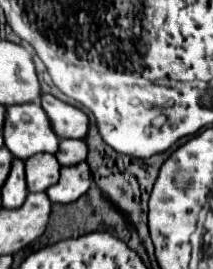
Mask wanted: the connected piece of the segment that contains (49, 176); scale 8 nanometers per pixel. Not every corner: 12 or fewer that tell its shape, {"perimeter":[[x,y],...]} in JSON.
{"perimeter":[[55,155],[25,161],[29,191],[45,191],[59,181]]}

